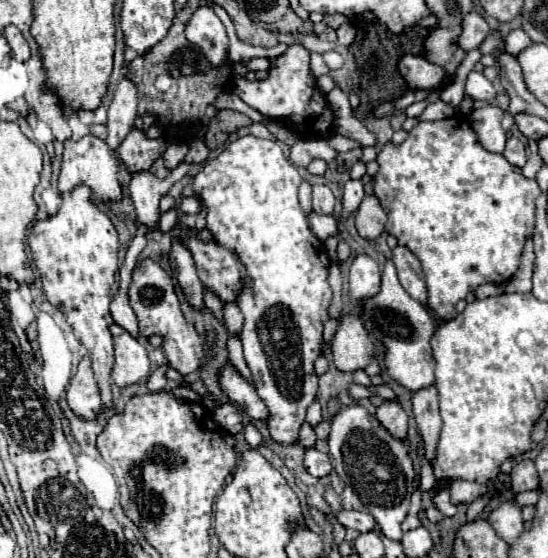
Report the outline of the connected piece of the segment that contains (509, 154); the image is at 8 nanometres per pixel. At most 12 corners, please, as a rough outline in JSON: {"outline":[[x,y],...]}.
{"outline":[[509,138],[503,156],[511,166],[525,164],[525,144]]}

